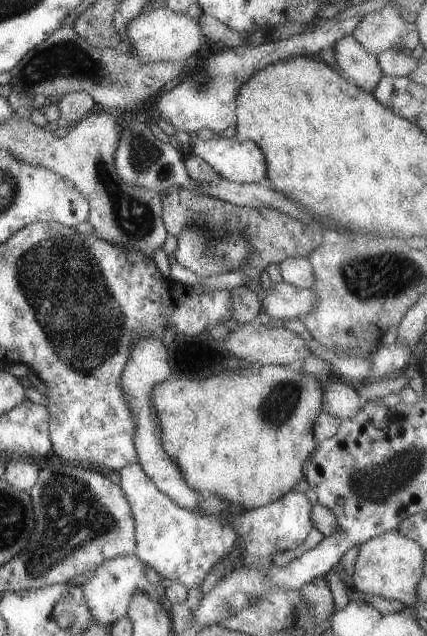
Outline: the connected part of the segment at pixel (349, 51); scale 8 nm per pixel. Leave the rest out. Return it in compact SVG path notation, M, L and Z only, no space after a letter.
M346 34L332 44L334 62L342 72L342 78L360 90L370 90L380 80L380 68L376 56L365 51L352 35Z

